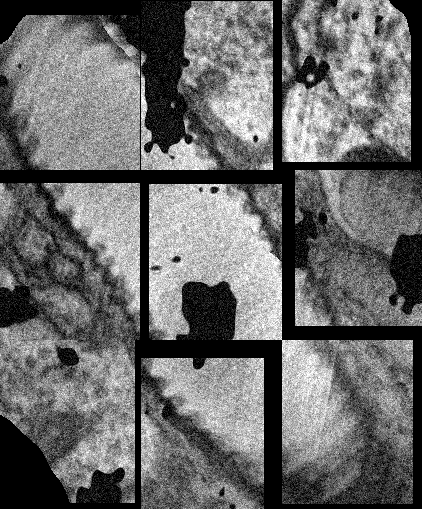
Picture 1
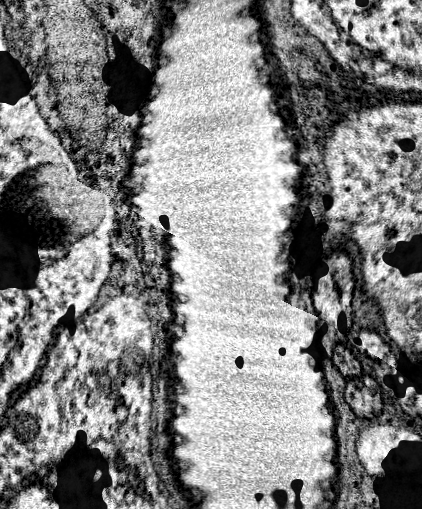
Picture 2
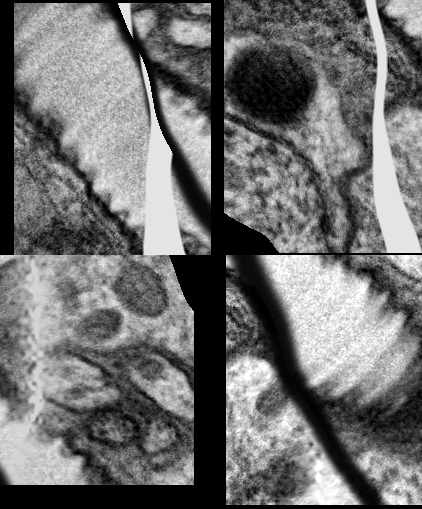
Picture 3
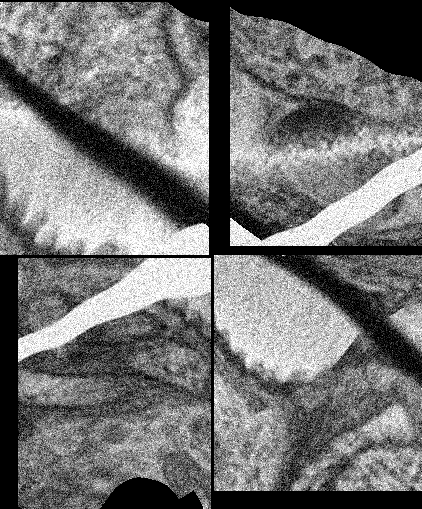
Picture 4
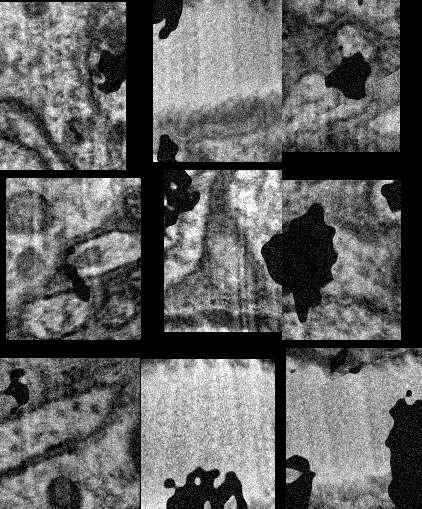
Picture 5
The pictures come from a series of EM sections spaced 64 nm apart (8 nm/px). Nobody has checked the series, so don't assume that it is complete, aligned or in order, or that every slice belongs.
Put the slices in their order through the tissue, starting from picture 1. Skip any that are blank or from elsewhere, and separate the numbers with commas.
1, 2, 4, 3, 5

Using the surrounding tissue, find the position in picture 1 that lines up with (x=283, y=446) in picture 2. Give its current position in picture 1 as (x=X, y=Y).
(x=86, y=145)

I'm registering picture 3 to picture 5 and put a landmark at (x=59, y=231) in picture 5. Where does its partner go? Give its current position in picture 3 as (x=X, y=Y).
(x=154, y=326)

